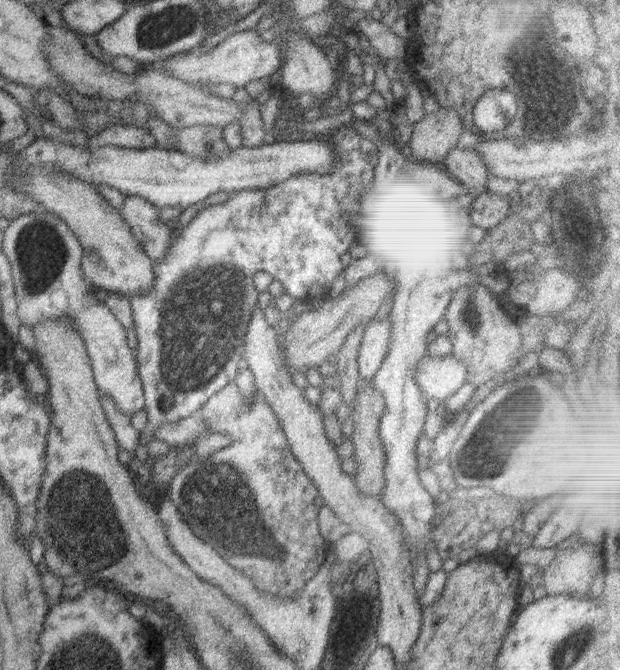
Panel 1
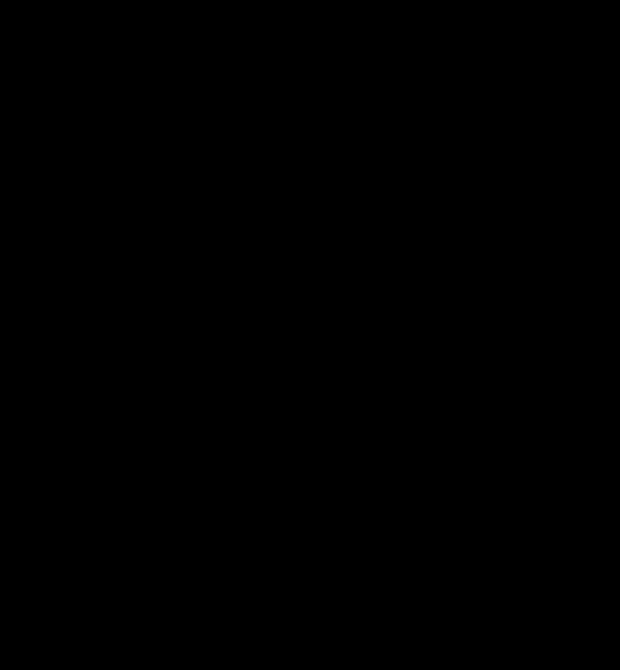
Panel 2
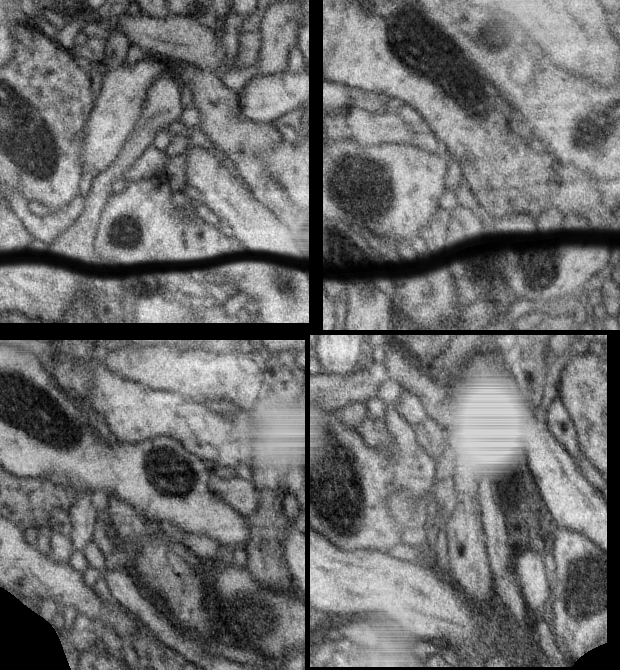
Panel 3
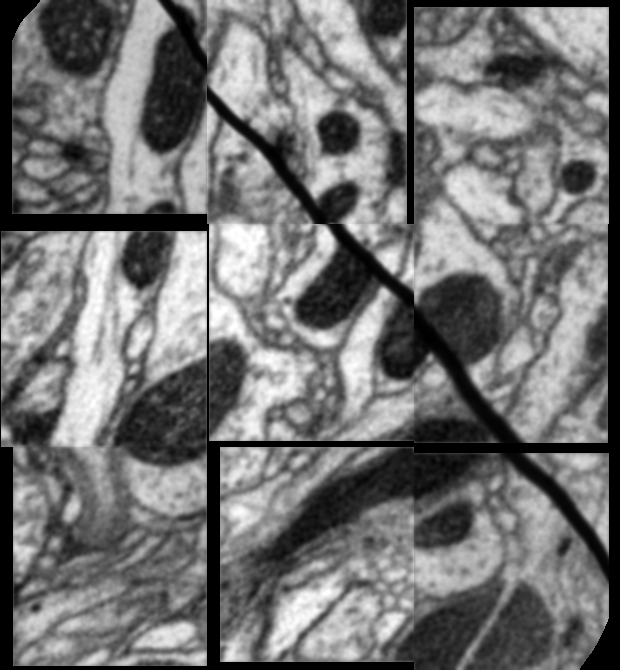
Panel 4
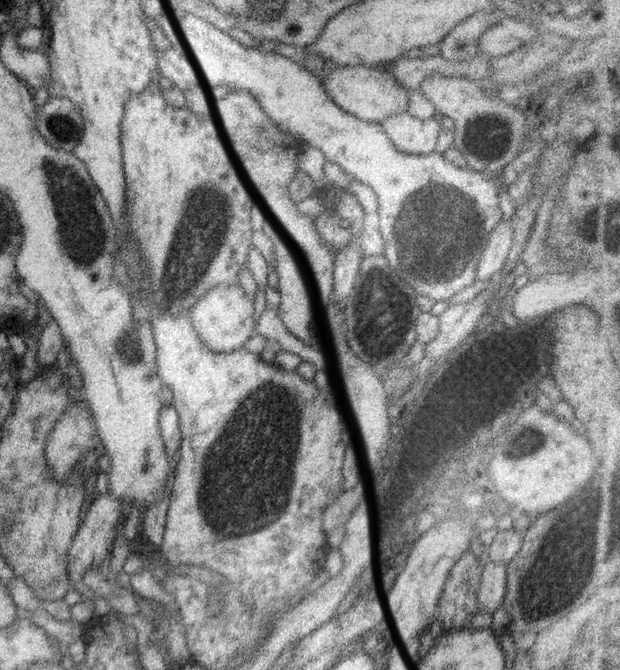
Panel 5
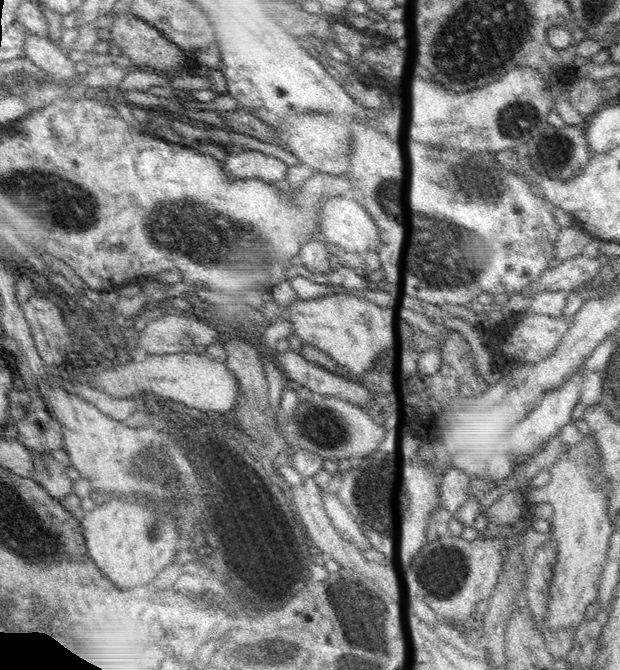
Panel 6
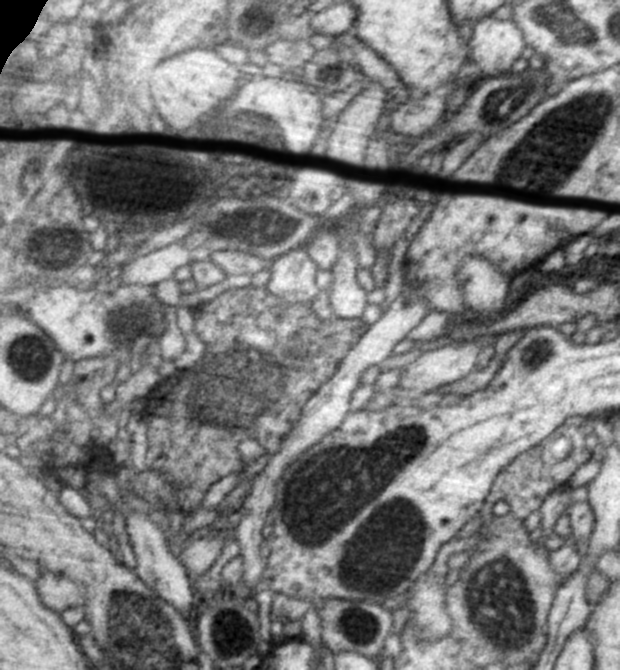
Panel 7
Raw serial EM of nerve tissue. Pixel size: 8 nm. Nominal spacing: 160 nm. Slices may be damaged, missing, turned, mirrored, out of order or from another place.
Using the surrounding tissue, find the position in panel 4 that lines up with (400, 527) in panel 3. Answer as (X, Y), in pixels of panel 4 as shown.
(165, 491)

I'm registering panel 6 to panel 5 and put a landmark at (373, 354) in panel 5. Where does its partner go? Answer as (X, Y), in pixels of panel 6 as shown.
(289, 410)

